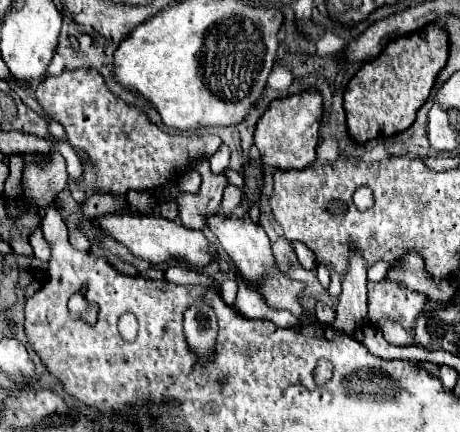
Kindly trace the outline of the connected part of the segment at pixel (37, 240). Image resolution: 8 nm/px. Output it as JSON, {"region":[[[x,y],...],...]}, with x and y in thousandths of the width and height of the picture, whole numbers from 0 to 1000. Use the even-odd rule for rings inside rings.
{"region":[[[78,530],[78,535],[65,544],[65,563],[70,563],[70,576],[74,576],[74,595],[100,609],[104,595],[109,595],[109,572],[104,572],[104,563],[91,553],[91,535],[87,535],[87,530]]]}

